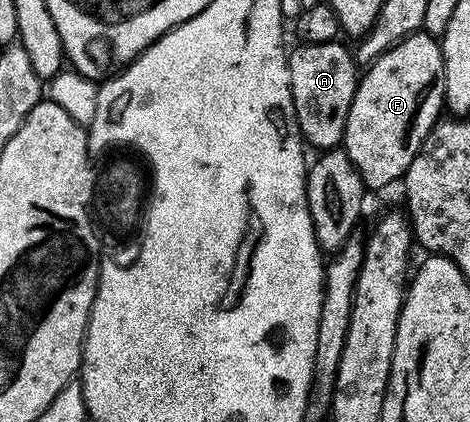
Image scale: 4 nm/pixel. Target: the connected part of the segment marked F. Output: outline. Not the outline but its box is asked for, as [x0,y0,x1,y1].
[344,29,446,187]

